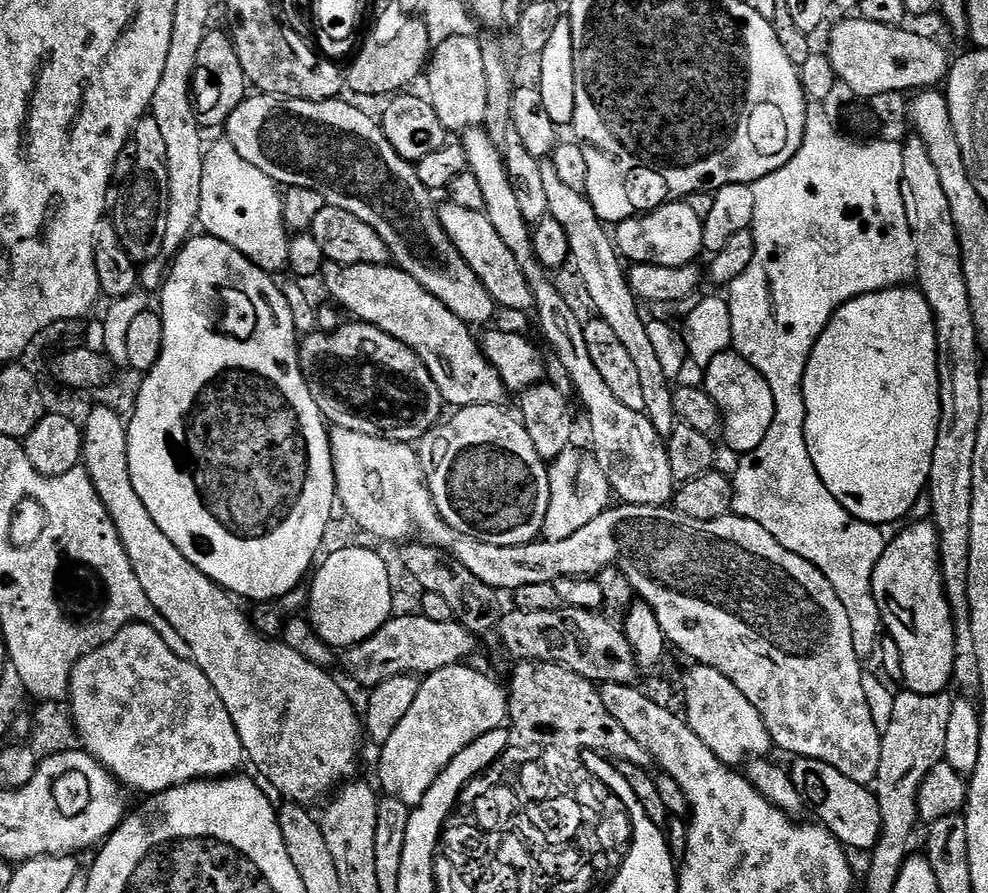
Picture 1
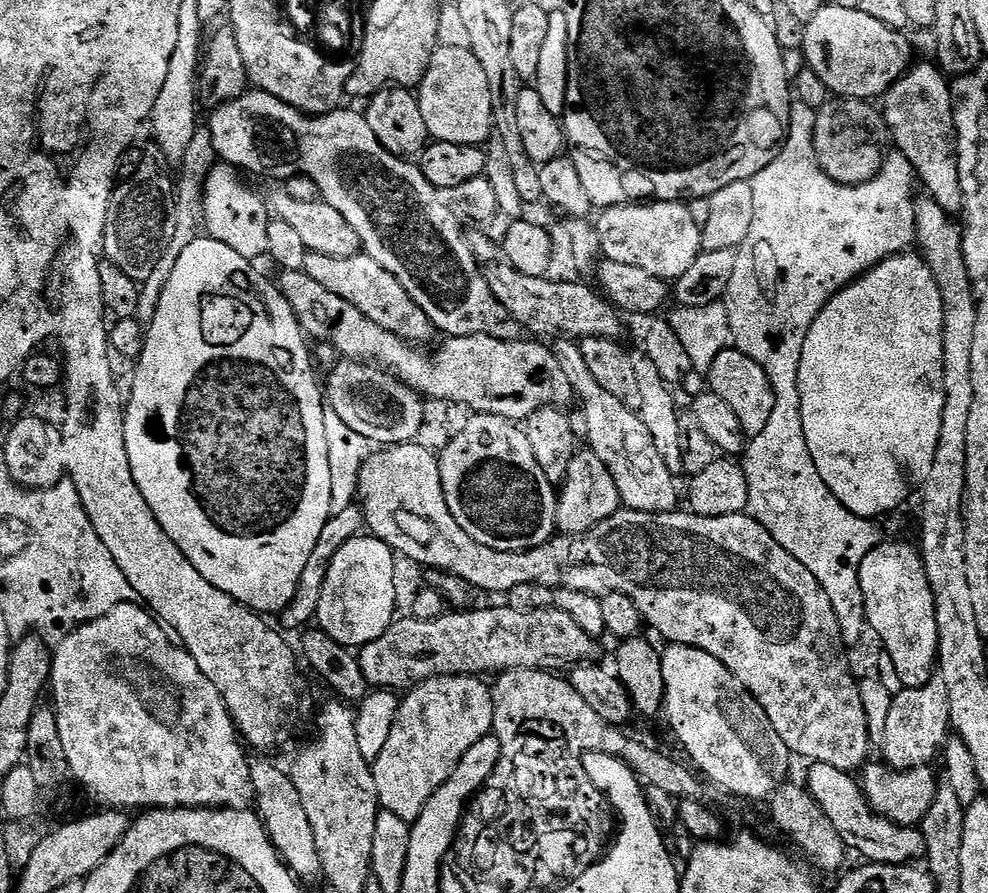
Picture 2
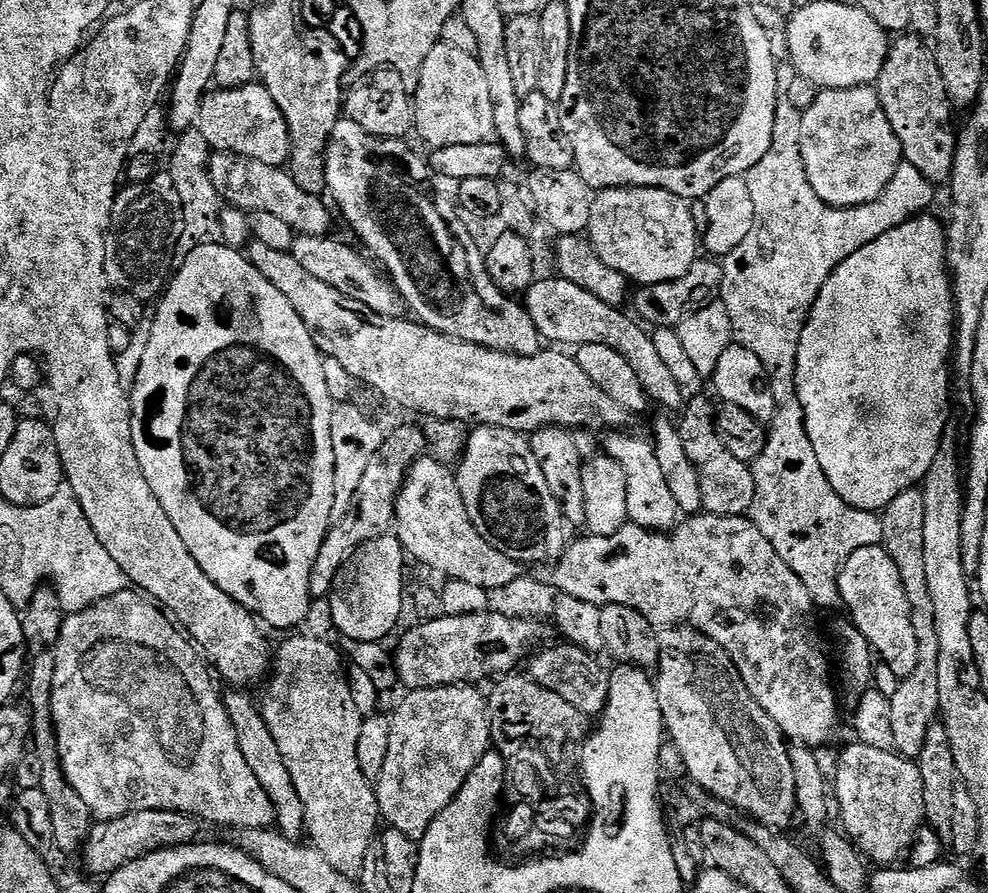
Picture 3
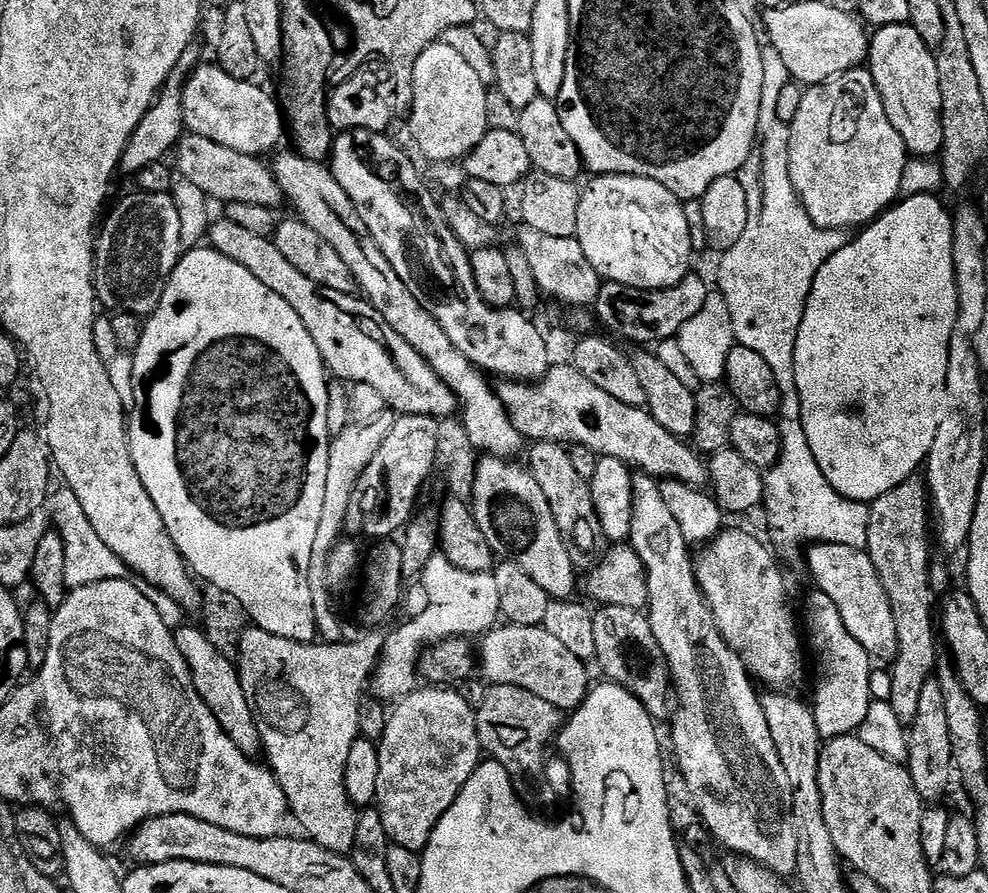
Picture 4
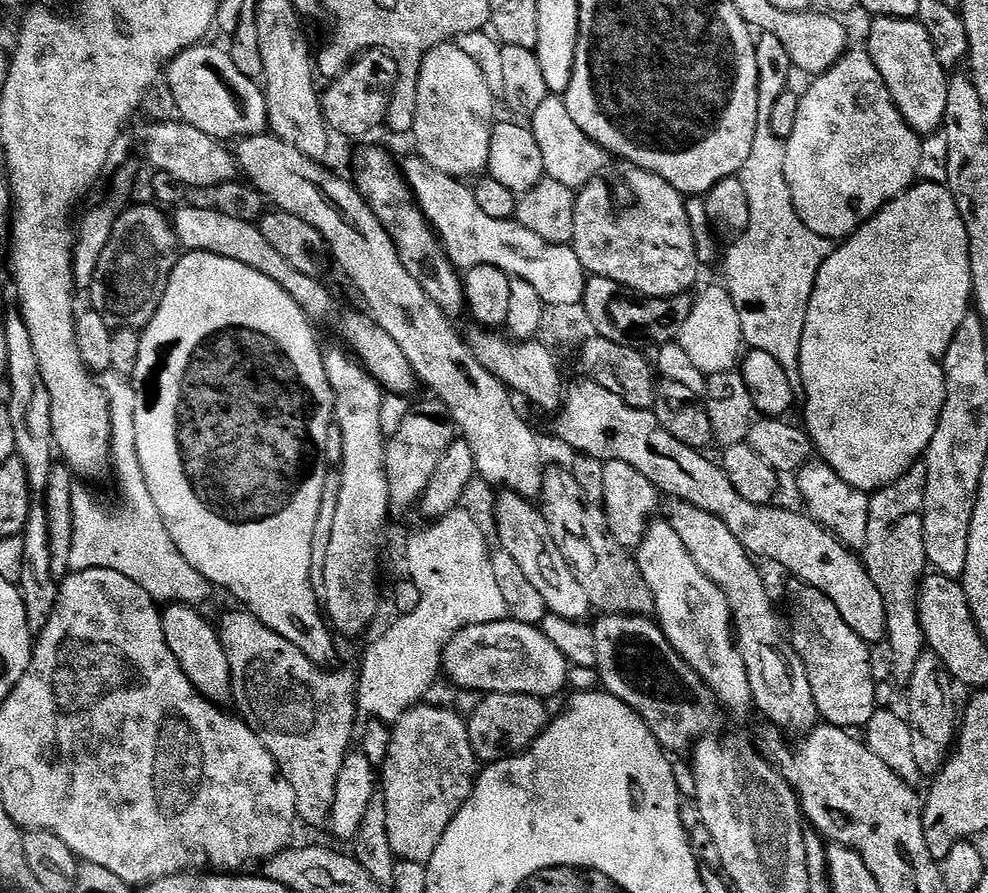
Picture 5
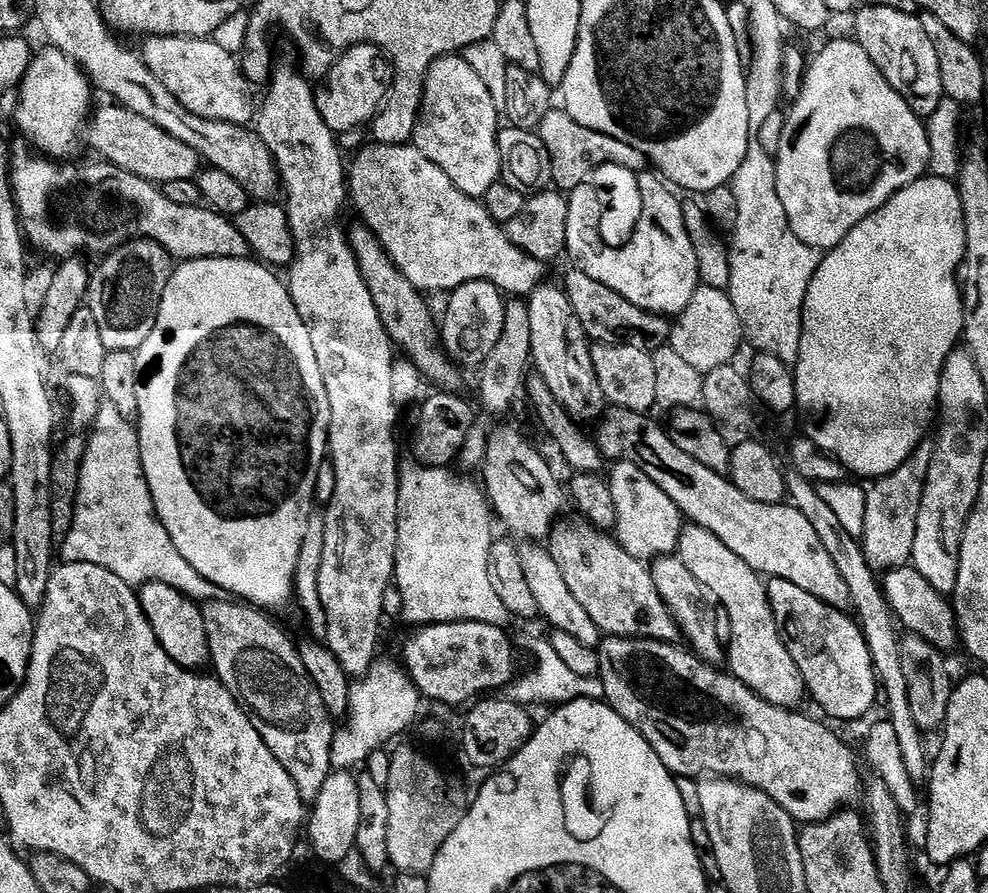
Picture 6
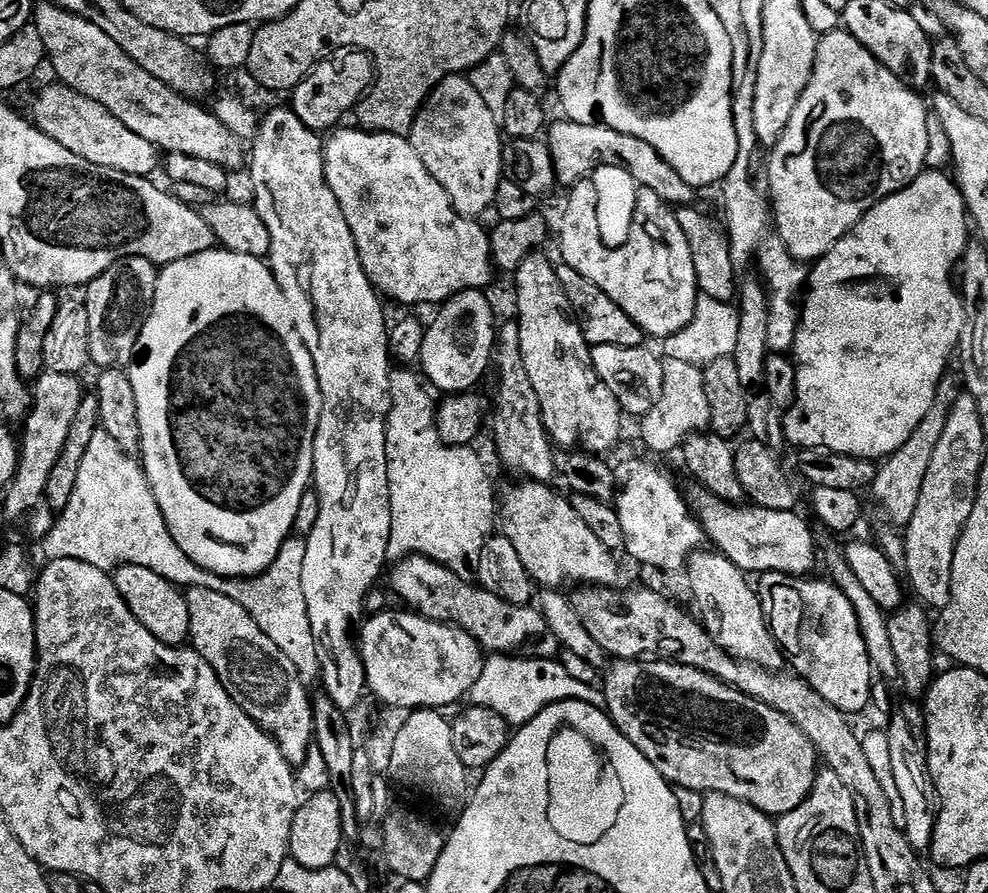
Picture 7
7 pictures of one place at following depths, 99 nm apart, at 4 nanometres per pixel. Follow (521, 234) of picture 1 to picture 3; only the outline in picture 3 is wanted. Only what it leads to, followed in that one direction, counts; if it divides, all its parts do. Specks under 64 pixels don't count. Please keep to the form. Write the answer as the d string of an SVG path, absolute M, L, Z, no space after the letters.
M612 430L607 433L603 451L618 466L622 466L622 474L626 478L626 510L631 523L639 528L648 528L652 532L667 532L676 527L681 515L678 502L674 502L674 493L666 486L666 478L662 478L662 465L658 462L658 454L651 443L648 444L640 436L631 436L628 430Z

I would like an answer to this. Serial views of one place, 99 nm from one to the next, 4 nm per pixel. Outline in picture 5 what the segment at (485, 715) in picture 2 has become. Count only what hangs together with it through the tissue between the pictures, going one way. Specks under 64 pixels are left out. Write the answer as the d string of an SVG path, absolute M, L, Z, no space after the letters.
M417 706L412 708L401 720L395 721L395 723L391 725L390 735L386 740L386 743L388 743L388 753L384 756L384 772L382 768L382 799L386 806L386 834L390 838L390 846L397 860L409 860L410 862L418 862L419 864L427 865L429 858L434 854L434 850L438 850L438 842L442 842L442 834L446 834L446 826L450 826L450 822L454 822L458 810L462 810L462 806L470 798L474 777L478 772L478 761L474 750L470 746L468 725L463 715L460 717L458 713L451 712L448 708L424 707L425 706Z

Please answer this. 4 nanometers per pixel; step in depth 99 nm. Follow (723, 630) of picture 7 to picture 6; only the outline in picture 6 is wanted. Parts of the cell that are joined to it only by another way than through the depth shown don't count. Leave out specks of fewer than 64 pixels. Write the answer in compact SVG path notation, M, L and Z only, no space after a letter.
M691 522L680 529L678 555L700 587L722 612L724 607L728 615L726 628L732 633L726 636L727 671L741 680L758 698L778 708L799 709L800 703L806 700L802 670L798 670L794 658L790 658L790 650L786 650L784 639L776 630L776 619L768 601L768 586L760 573L746 566L746 562L742 562L742 558L738 558L730 546L710 534L710 530Z

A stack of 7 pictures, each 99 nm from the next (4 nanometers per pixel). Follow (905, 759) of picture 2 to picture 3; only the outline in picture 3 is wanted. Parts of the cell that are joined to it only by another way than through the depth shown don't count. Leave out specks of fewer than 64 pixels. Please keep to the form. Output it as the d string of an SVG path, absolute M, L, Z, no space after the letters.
M916 488L898 494L898 498L884 508L880 522L884 535L882 547L888 551L890 558L894 558L898 574L902 574L902 586L912 611L914 638L918 638L918 666L914 666L914 674L900 681L898 690L890 697L890 730L894 732L892 748L899 755L909 758L919 757L926 742L926 730L937 723L940 714L938 630L934 626L934 602L930 602L930 586L926 586L926 565L922 559L922 529L925 522L924 493Z

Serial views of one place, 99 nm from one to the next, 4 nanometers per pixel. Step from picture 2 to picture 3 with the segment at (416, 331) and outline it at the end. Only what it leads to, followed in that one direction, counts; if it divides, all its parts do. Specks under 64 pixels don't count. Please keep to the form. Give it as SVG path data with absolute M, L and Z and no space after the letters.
M297 235L295 242L292 243L290 255L294 258L294 262L298 262L298 266L303 266L309 274L314 274L318 282L326 282L326 286L334 286L338 294L346 294L346 298L354 298L354 302L362 302L362 306L374 310L374 314L379 316L399 317L400 308L403 309L405 303L391 279L385 278L379 271L376 273L354 249L347 248L340 240L332 239L331 235Z

